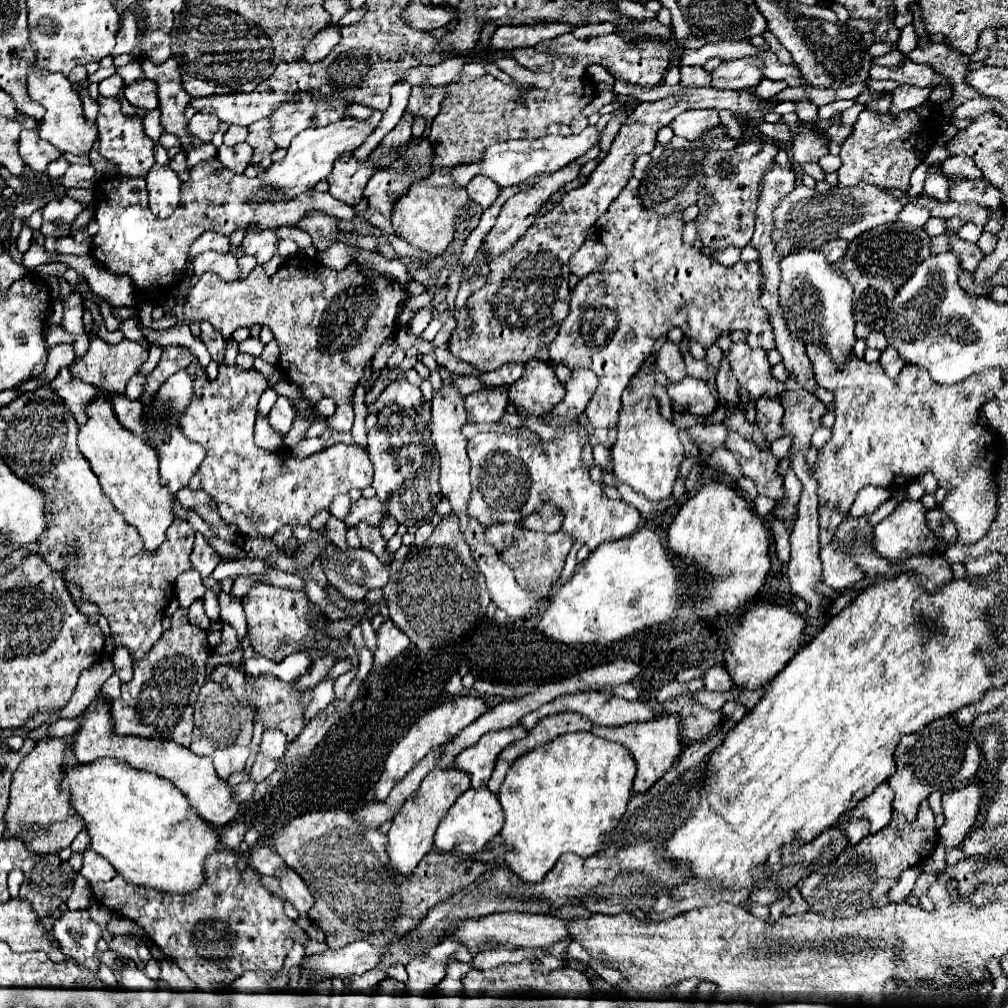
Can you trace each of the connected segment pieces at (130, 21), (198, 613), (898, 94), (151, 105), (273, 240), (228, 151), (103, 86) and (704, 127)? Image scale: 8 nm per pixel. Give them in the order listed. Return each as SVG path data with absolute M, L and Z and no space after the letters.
M125 11L123 13L123 21L117 33L117 45L113 55L121 55L121 53L131 53L137 45L137 19L133 15L133 11Z
M197 599L197 601L189 607L189 619L191 619L191 623L195 623L197 627L203 627L205 631L209 631L211 621L209 621L209 617L207 617L205 611L203 611L203 601L201 601L201 599Z
M903 85L903 87L899 87L899 89L893 91L891 113L897 115L899 111L907 111L907 109L913 109L913 107L917 107L917 105L923 105L923 103L929 99L929 95L931 95L929 89Z
M145 79L141 83L133 83L125 87L125 97L133 107L141 107L147 111L157 109L157 95L155 95L155 83Z
M249 229L245 233L243 253L257 257L257 265L263 265L265 261L269 261L275 251L277 251L277 235L273 229L261 231L261 233Z
M239 143L235 147L221 145L219 151L217 151L217 159L223 163L223 167L237 173L237 175L245 171L245 167L249 165L251 155L253 155L253 149L247 143Z
M115 73L115 75L111 75L111 77L107 77L107 79L103 79L99 83L99 95L103 95L103 97L117 97L121 93L123 85L125 85L123 79Z
M703 109L703 111L683 111L681 115L677 115L673 119L671 129L679 137L695 141L695 139L703 137L715 125L719 125L717 111L715 109Z

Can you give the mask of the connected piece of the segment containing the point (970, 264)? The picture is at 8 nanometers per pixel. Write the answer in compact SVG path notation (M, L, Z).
M957 233L947 235L947 241L949 241L949 251L953 251L961 259L961 269L973 273L975 267L979 265L979 261L983 259L979 247L975 243L969 243L969 241L961 239Z

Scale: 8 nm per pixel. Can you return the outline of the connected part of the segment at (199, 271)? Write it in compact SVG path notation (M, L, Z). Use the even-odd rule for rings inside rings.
M215 251L201 253L193 263L193 271L197 277L203 275L205 271L213 271L223 281L235 281L239 279L239 273L241 273L237 265L237 257L233 253L215 253Z

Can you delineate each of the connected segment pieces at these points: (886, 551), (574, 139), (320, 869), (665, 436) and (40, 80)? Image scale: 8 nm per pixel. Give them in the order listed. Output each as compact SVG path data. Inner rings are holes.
M907 499L903 503L899 503L897 509L875 527L875 551L879 551L879 555L889 559L889 561L905 559L909 555L931 555L931 553L935 553L939 547L939 539L927 527L925 513L927 511L925 511L921 501Z
M589 125L583 133L579 135L545 135L541 139L519 139L519 141L507 141L507 143L495 143L487 147L485 155L481 161L469 163L469 165L459 165L451 169L451 187L465 187L475 175L485 175L499 183L501 187L513 187L521 185L523 181L545 175L545 173L555 173L559 167L565 167L573 159L585 155L593 145L597 145L601 139L601 133L597 131L595 125Z
M342 809L312 810L298 815L273 834L273 839L275 851L307 883L315 899L309 919L321 927L331 949L361 939L379 947L395 943L435 903L455 895L455 891L467 887L467 883L473 883L483 873L483 865L473 857L431 851L417 865L415 873L399 875L385 851L387 835L379 829L361 827L352 813Z
M653 365L641 367L641 371L631 379L629 387L623 391L623 397L621 397L623 411L619 415L619 421L623 421L623 427L619 427L617 423L619 437L613 447L613 477L617 481L631 485L635 491L643 493L645 497L653 495L649 491L655 491L657 495L665 493L669 497L675 485L675 477L679 473L679 465L685 459L685 453L677 437L679 427L675 423L669 423L661 415L657 401L651 395L655 387L653 369L655 369Z
M33 67L29 71L27 91L29 91L29 97L33 101L37 101L45 107L45 117L39 123L41 139L49 141L51 145L55 145L63 153L73 153L73 155L81 155L81 157L89 155L95 141L99 139L97 123L91 123L91 121L85 119L81 99L77 95L77 91L73 91L73 85L69 83L69 79L65 75L49 73L49 71Z

